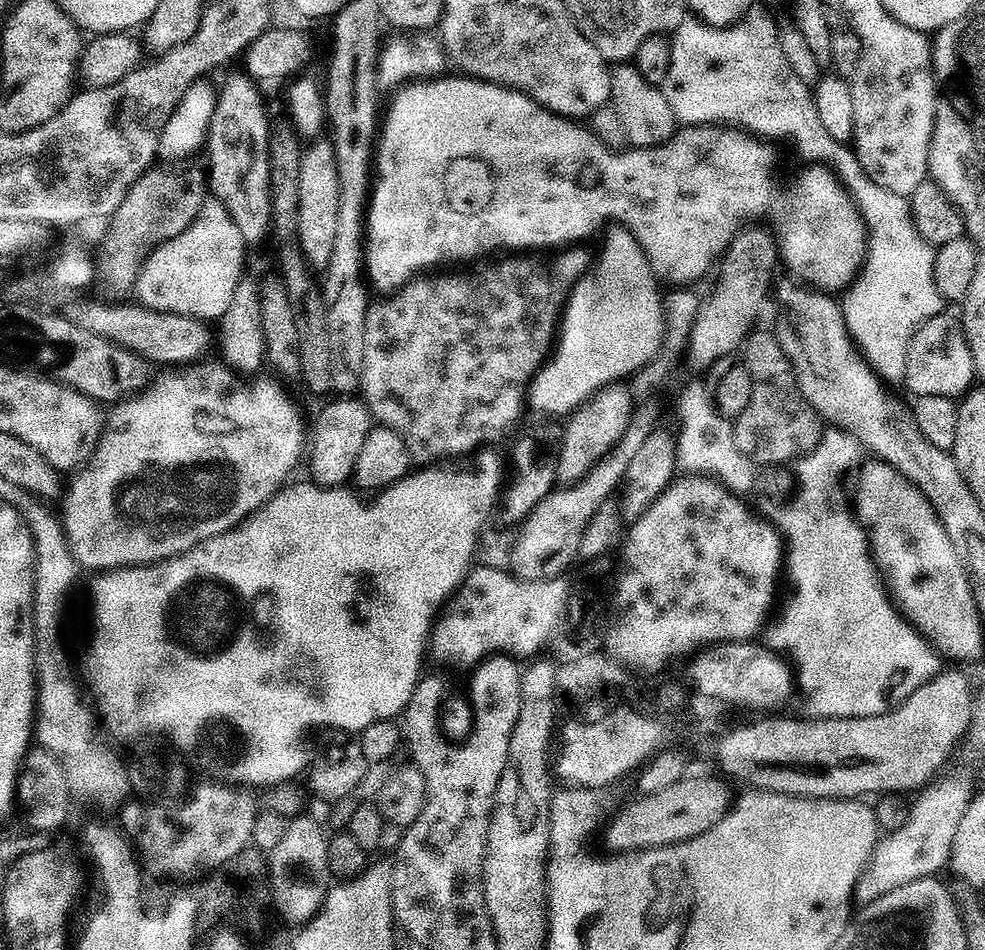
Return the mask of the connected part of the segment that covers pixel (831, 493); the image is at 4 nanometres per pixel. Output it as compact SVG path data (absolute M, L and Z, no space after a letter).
M835 426L829 427L821 435L815 448L811 452L804 453L799 460L795 461L795 492L792 493L787 502L781 503L777 507L780 509L776 512L776 520L774 519L774 527L780 533L783 543L786 545L786 580L792 583L792 597L784 604L784 613L780 616L780 624L774 625L775 623L773 623L767 629L766 637L768 636L768 640L766 639L766 644L773 652L783 654L794 665L794 672L798 677L799 691L801 688L804 691L805 698L808 699L808 712L812 715L812 718L864 719L871 716L886 715L887 712L892 711L894 702L903 701L910 692L910 684L902 684L902 678L905 678L904 672L910 673L910 668L914 666L914 670L918 670L921 674L936 674L942 668L942 665L940 665L942 660L936 649L920 635L915 624L905 619L899 607L894 603L885 581L877 569L870 547L869 533L865 531L861 521L854 515L849 501L848 504L844 501L844 475L851 468L857 467L856 469L859 469L861 467L860 452L862 453L862 445L856 437Z

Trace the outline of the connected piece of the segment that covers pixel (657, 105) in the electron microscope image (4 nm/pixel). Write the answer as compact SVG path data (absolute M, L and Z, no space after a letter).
M630 62L613 65L610 74L612 100L616 103L624 100L625 106L613 103L610 111L604 110L597 115L596 134L601 142L613 150L640 150L636 148L667 145L677 135L678 123L662 90Z

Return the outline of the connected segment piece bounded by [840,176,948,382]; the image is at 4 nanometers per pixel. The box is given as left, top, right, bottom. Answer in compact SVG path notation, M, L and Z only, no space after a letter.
M865 176L859 179L860 194L856 196L856 205L869 235L870 251L865 257L865 263L856 280L843 293L845 296L843 306L840 306L841 319L847 335L861 352L865 363L878 373L881 381L900 382L906 374L906 359L903 355L913 345L918 330L926 322L943 315L948 304L935 282L937 247L920 236L912 214L911 199L896 194L894 190L880 187Z

